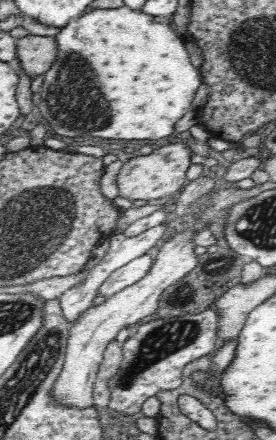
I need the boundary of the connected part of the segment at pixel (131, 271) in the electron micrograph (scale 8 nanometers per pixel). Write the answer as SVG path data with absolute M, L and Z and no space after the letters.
M150 251L143 254L143 256L135 258L135 260L129 261L126 266L115 270L115 272L101 284L101 287L97 289L97 293L101 296L110 297L112 294L117 294L117 292L123 290L123 288L139 282L139 280L141 280L143 276L147 276L147 272L151 270L153 259L153 252Z

